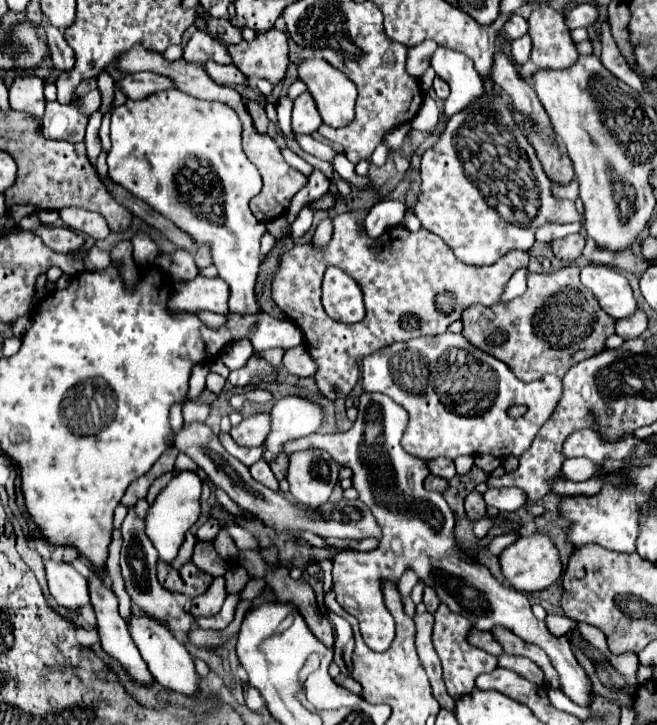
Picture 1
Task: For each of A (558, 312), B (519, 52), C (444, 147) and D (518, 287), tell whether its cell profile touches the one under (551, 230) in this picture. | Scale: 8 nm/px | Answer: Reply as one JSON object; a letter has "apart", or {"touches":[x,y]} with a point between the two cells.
{"A":"apart","B":"apart","C":{"touches":[555,221]},"D":"apart"}

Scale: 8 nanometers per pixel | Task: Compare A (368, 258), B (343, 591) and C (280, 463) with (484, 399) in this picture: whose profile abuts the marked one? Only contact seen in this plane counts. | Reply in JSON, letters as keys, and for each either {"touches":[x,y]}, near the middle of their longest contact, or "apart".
{"A":{"touches":[394,343]},"B":{"touches":[406,425]},"C":"apart"}

